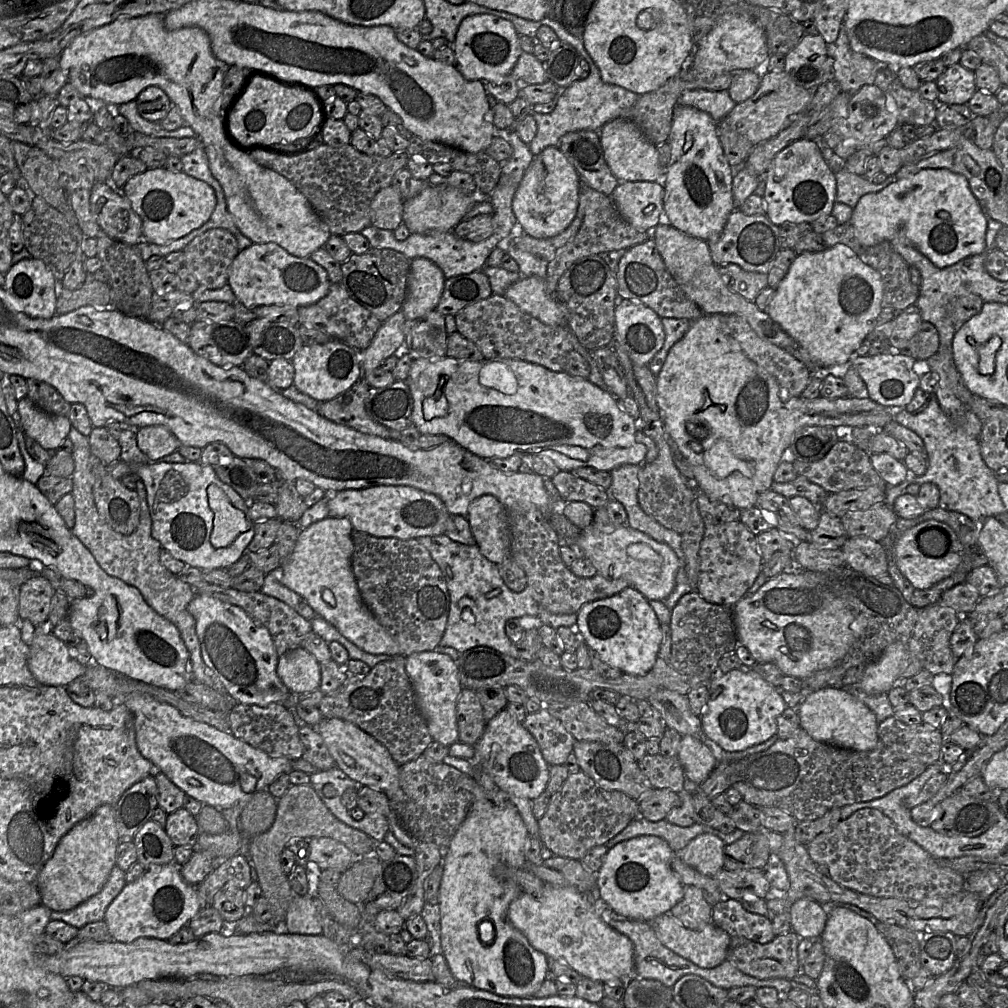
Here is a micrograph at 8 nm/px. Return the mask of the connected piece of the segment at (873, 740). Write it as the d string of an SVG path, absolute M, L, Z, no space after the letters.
M823 688L812 691L797 708L800 728L813 739L838 748L869 751L878 742L875 714L846 689Z

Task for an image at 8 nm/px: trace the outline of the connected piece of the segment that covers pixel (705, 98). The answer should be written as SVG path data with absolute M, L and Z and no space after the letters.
M695 89L684 91L679 97L678 104L707 112L716 122L719 122L732 111L736 102L731 99L728 90Z

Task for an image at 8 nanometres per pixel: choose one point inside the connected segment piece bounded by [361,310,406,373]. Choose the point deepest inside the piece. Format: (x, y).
(389, 337)

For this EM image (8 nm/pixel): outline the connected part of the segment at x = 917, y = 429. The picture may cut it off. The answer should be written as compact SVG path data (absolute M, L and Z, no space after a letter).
M931 396L929 405L923 411L913 414L902 409L894 415L894 420L914 431L923 440L927 470L921 476L908 470L907 477L902 483L886 488L884 503L893 509L897 497L905 494L910 484L921 485L931 482L939 489L939 507L962 513L977 523L1006 512L998 493L998 482L994 471L985 464L982 458L979 437L983 421L973 411L966 409L961 420L952 421L941 409L937 398Z

